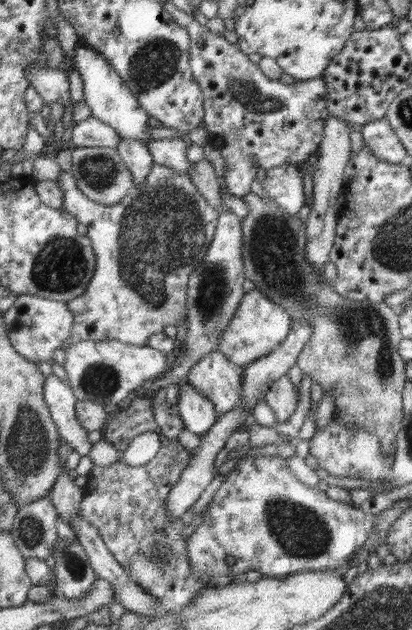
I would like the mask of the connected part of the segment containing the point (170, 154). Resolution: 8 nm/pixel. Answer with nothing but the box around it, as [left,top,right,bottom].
[149,138,194,176]

